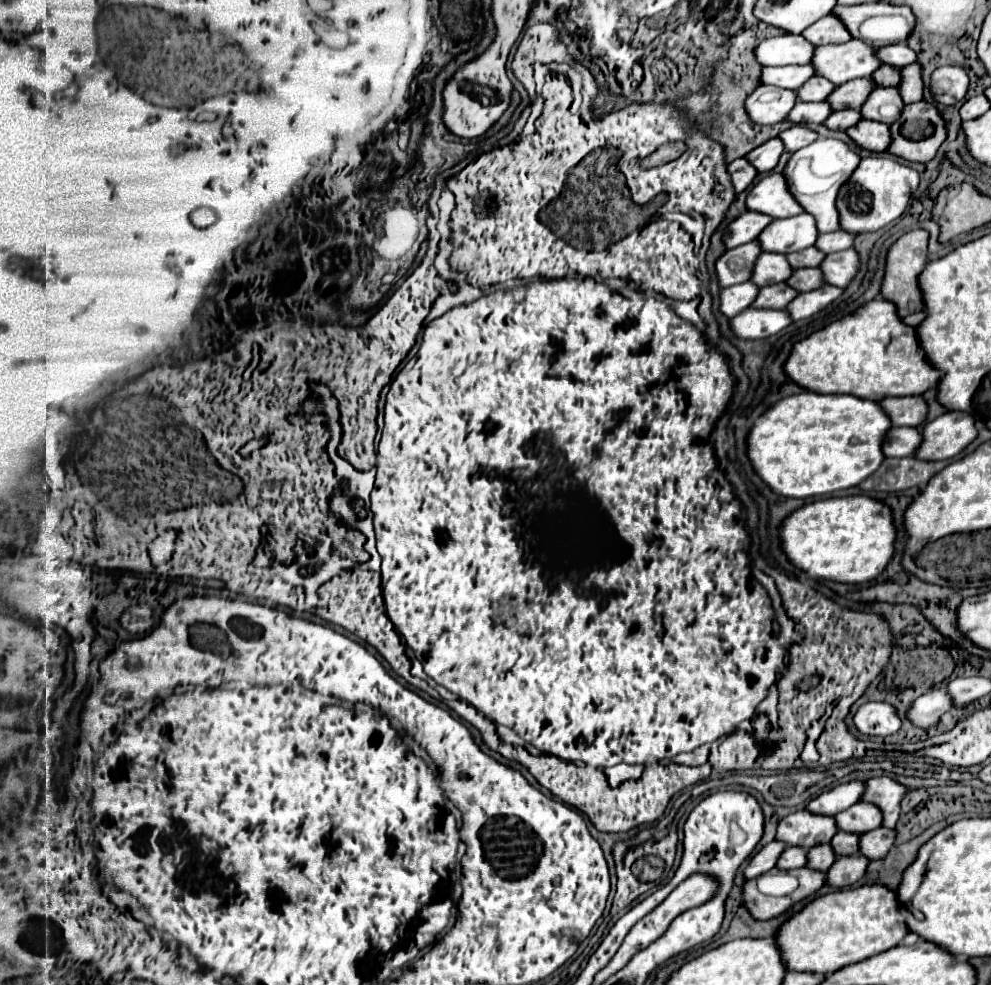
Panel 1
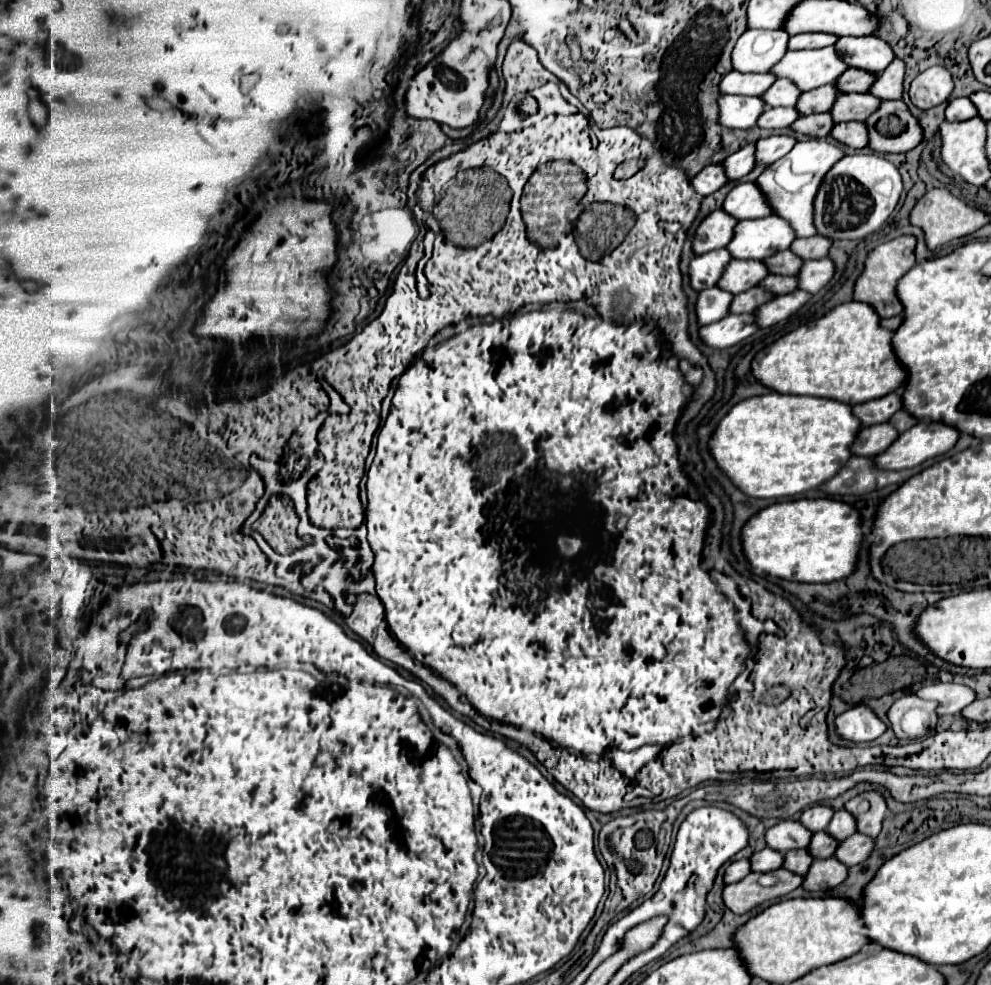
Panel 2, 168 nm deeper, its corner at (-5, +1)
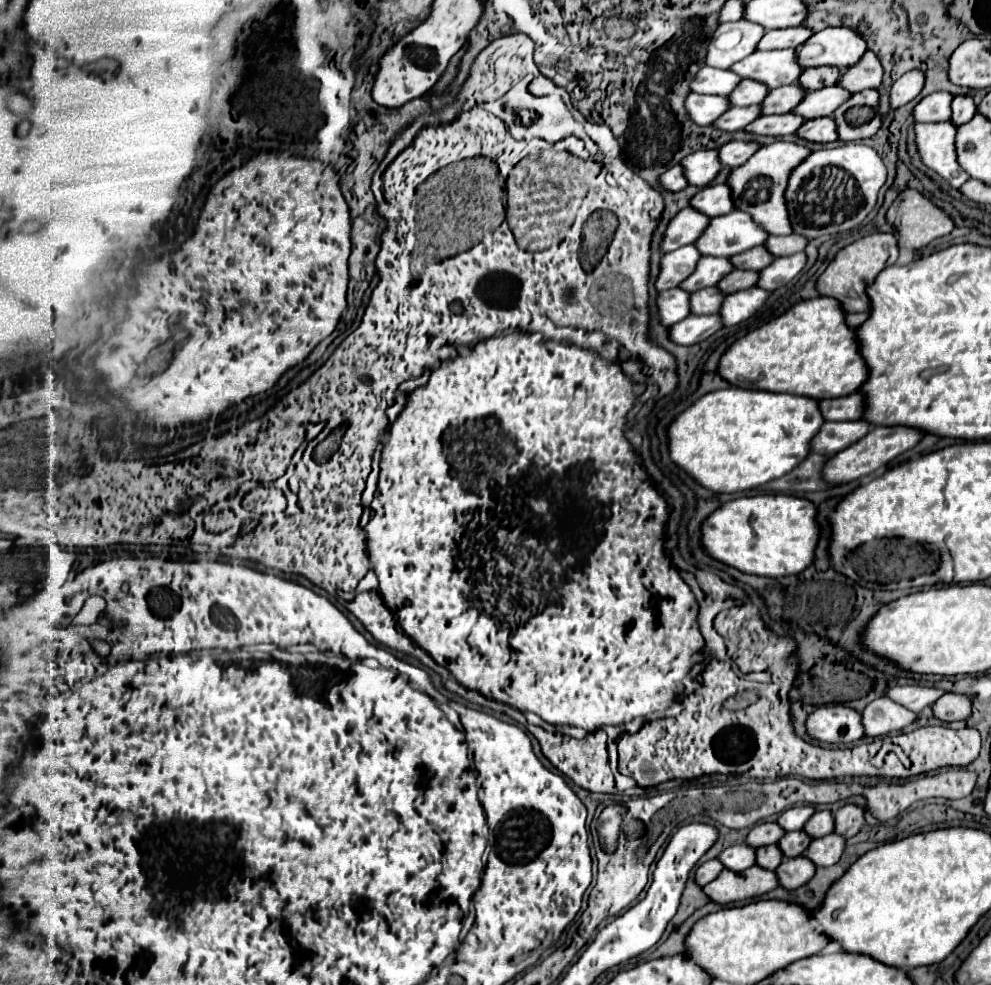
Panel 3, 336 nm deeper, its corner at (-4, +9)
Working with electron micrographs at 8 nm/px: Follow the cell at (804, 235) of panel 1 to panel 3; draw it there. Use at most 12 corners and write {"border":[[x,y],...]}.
{"border":[[742,210],[712,218],[696,240],[704,256],[732,258],[770,234]]}

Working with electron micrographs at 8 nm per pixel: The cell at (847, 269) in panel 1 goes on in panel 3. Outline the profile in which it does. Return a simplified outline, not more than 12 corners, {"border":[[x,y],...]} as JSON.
{"border":[[804,252],[776,258],[760,272],[758,286],[776,290],[806,268]]}

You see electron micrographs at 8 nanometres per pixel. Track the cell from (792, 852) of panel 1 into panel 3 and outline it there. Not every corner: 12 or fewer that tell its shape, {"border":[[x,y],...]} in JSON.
{"border":[[726,848],[718,860],[728,870],[756,866],[756,848]]}

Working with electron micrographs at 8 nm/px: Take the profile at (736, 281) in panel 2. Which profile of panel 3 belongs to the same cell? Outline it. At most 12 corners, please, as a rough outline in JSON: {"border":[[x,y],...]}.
{"border":[[702,256],[680,288],[696,292],[716,286],[734,270],[728,258]]}

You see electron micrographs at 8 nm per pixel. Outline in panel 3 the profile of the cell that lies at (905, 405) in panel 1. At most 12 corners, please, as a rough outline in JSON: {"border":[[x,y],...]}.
{"border":[[864,392],[820,402],[826,420],[860,420]]}

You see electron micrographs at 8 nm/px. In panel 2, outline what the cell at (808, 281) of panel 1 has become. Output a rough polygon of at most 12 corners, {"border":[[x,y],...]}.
{"border":[[767,276],[757,284],[771,294],[797,290],[797,278]]}

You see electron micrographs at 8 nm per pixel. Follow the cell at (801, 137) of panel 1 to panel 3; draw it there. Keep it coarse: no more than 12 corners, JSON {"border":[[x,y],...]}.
{"border":[[732,140],[720,148],[724,166],[744,164],[760,142]]}

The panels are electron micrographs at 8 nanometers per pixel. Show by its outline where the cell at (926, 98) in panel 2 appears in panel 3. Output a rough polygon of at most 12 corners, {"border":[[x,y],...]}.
{"border":[[910,70],[890,90],[892,108],[922,92],[926,74]]}

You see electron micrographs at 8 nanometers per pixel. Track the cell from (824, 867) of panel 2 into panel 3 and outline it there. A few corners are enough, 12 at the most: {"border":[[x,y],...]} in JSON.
{"border":[[796,856],[776,868],[780,886],[796,890],[816,874],[810,858]]}

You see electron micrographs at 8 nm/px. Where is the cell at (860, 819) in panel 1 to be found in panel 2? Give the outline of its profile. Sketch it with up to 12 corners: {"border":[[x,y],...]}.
{"border":[[837,810],[827,834],[845,840],[857,832],[855,818],[847,810]]}

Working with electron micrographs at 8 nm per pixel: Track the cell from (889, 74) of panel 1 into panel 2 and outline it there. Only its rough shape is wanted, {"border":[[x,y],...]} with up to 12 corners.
{"border":[[847,68],[835,80],[841,92],[867,92],[875,76]]}

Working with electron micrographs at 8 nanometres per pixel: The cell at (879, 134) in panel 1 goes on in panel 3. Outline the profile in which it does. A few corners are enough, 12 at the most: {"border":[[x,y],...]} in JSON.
{"border":[[808,120],[798,136],[810,142],[836,142],[836,120]]}

